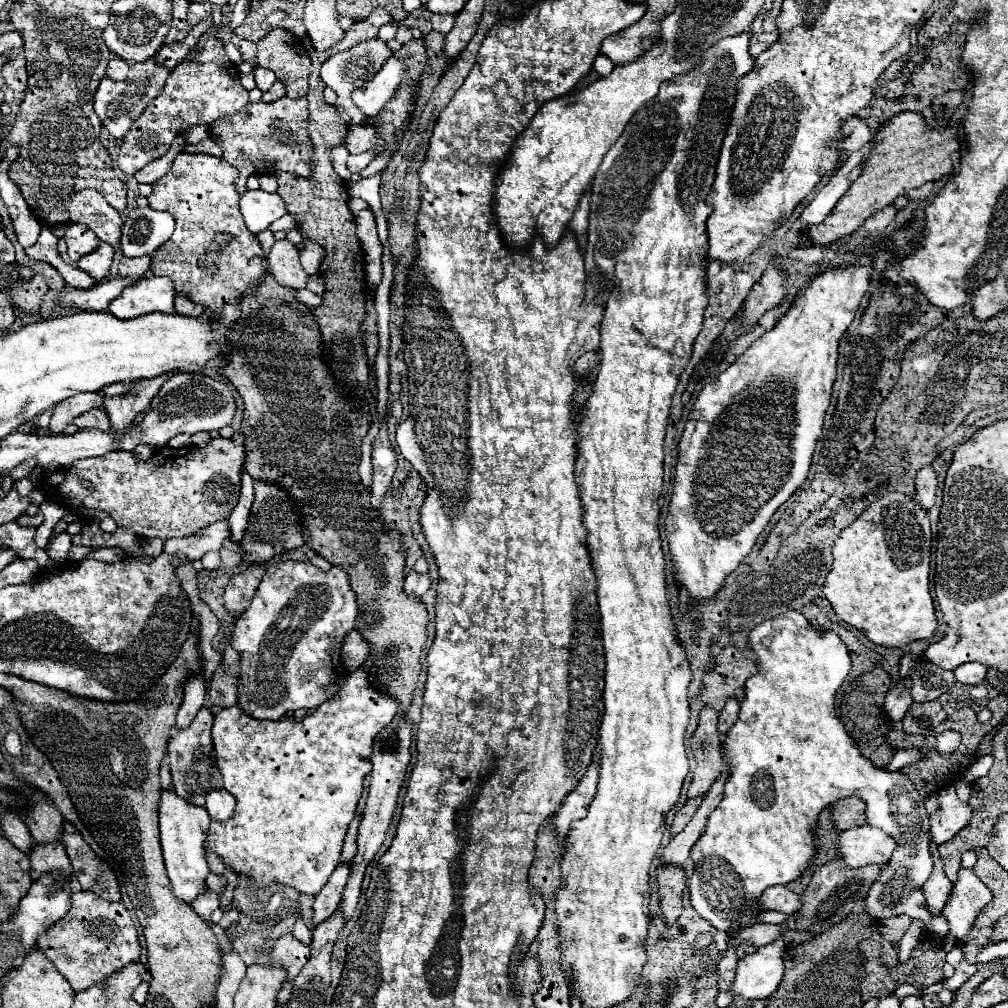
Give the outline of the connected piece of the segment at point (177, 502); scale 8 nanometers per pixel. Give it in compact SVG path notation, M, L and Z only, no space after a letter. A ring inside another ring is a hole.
M216 436L210 440L206 448L196 448L196 446L188 446L182 450L164 448L158 454L154 454L148 462L140 462L132 452L122 452L122 450L106 454L102 458L82 460L76 462L72 468L48 472L40 484L40 490L48 500L60 504L64 502L68 508L72 506L74 512L80 514L84 522L94 520L96 510L106 510L118 522L118 526L132 528L136 536L168 540L168 538L182 538L194 534L212 522L226 520L240 496L240 474L244 472L244 464L246 464L246 446ZM84 480L92 482L92 488L84 488L82 486Z

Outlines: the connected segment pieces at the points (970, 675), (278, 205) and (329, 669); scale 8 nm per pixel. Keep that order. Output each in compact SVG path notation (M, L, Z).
M968 662L968 664L962 664L954 670L956 674L956 680L960 684L970 684L970 686L976 686L980 684L984 678L986 678L986 668L978 662Z
M248 190L240 198L240 212L246 228L252 234L266 230L274 220L282 218L288 210L278 194L268 194L264 190Z
M310 560L268 566L250 606L236 618L232 630L232 648L242 656L240 708L260 720L278 720L286 712L318 708L332 698L346 678L340 654L344 638L354 630L356 614L356 594L342 568L324 572Z

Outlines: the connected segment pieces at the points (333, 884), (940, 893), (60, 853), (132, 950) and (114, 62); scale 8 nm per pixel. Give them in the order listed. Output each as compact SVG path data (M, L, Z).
M340 864L332 872L326 886L320 890L320 894L314 900L314 924L324 922L336 912L336 906L340 904L340 894L348 882L348 876L350 876L350 864Z
M930 840L930 856L934 862L934 870L932 870L930 878L924 882L922 892L924 892L924 898L928 902L928 908L932 912L940 912L948 900L948 894L952 890L952 882L944 874L944 866L942 866L940 856L938 856L938 846L932 840Z
M56 842L56 846L36 846L30 854L30 872L32 878L36 880L42 872L48 870L64 870L64 872L72 872L68 854L64 850L64 846L60 842Z
M76 892L70 912L60 918L56 926L50 926L50 930L40 934L36 946L54 962L58 972L76 992L106 980L108 974L114 974L128 962L136 962L140 958L136 928L124 904L100 900L100 896L92 892Z
M112 58L108 62L108 68L106 68L106 76L112 78L112 80L124 80L128 74L128 62L120 60L120 58Z

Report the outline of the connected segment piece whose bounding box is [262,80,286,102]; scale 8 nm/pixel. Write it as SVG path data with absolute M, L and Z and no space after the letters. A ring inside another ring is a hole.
M276 80L274 86L272 86L268 92L264 92L262 100L264 100L264 102L274 102L274 100L278 100L278 98L282 98L282 96L286 96L286 88L284 88L284 84L282 84L280 80Z

